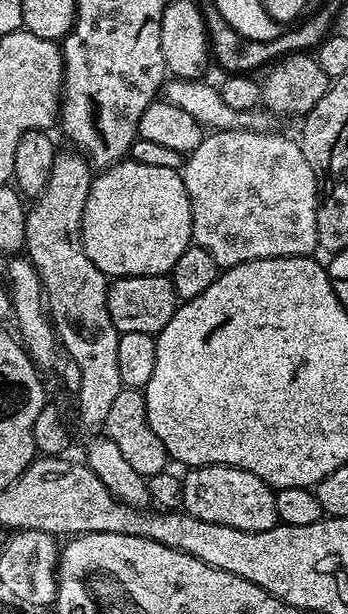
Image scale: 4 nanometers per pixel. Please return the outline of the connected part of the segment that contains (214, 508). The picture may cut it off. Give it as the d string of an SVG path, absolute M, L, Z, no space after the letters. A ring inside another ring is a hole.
M222 464L189 468L186 473L181 481L183 486L181 502L188 515L203 518L203 522L215 522L244 532L271 530L279 523L275 510L277 493L268 484L255 478L255 474L247 470L228 468Z

